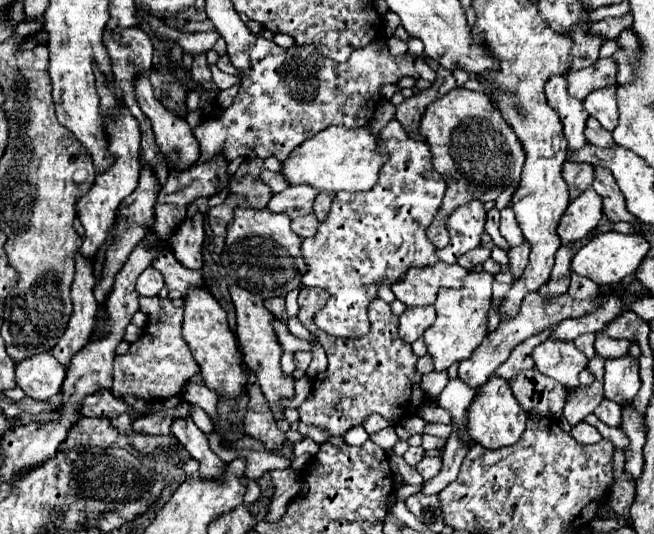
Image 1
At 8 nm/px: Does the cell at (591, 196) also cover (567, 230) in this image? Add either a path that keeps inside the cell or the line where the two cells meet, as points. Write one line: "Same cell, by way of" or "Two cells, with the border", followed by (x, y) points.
Same cell, by way of (583, 220)

